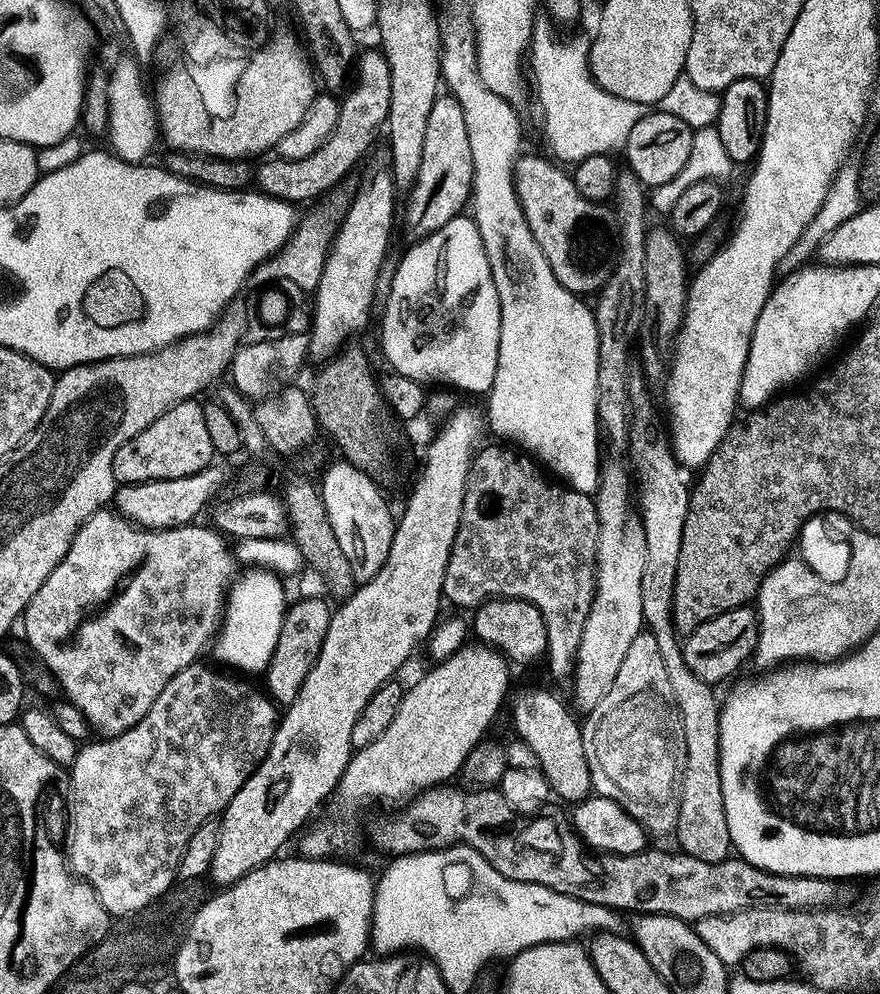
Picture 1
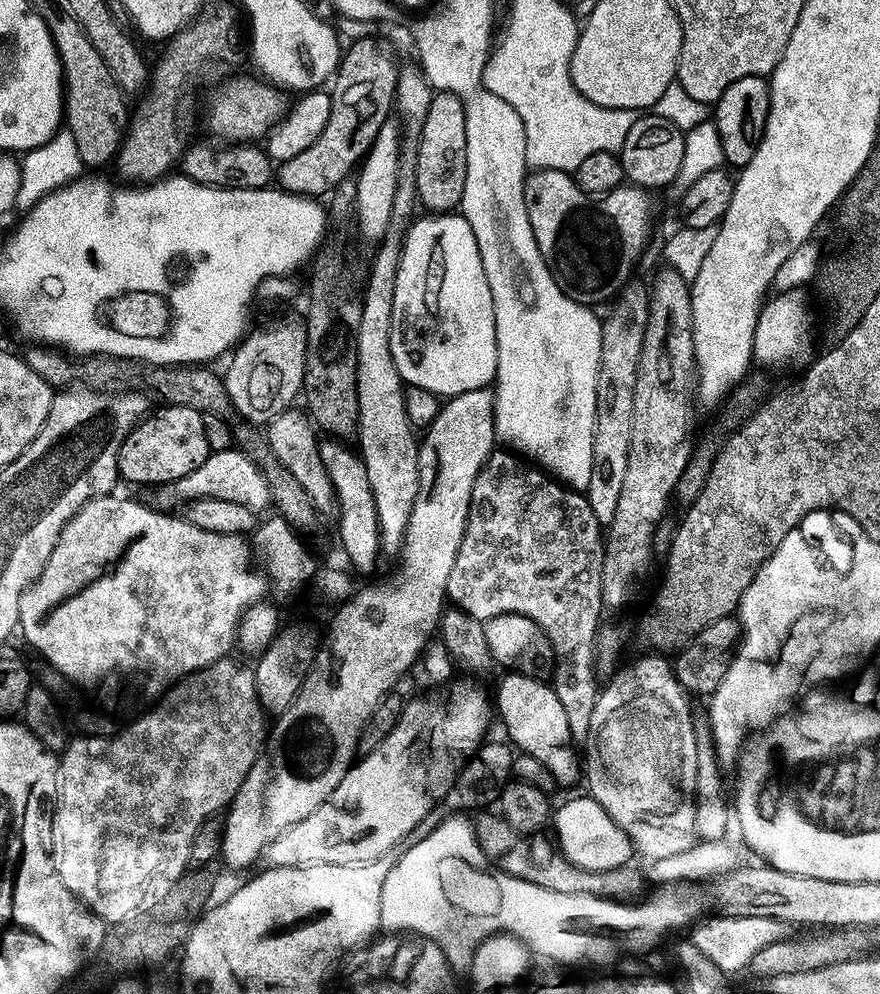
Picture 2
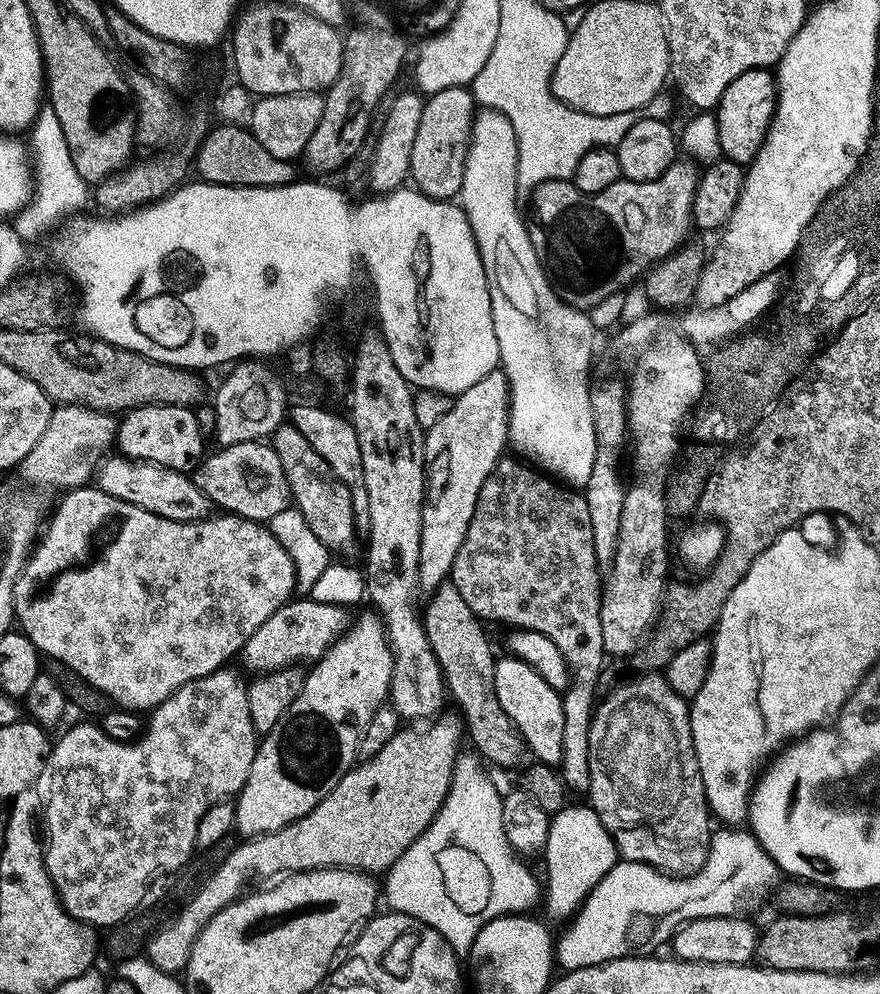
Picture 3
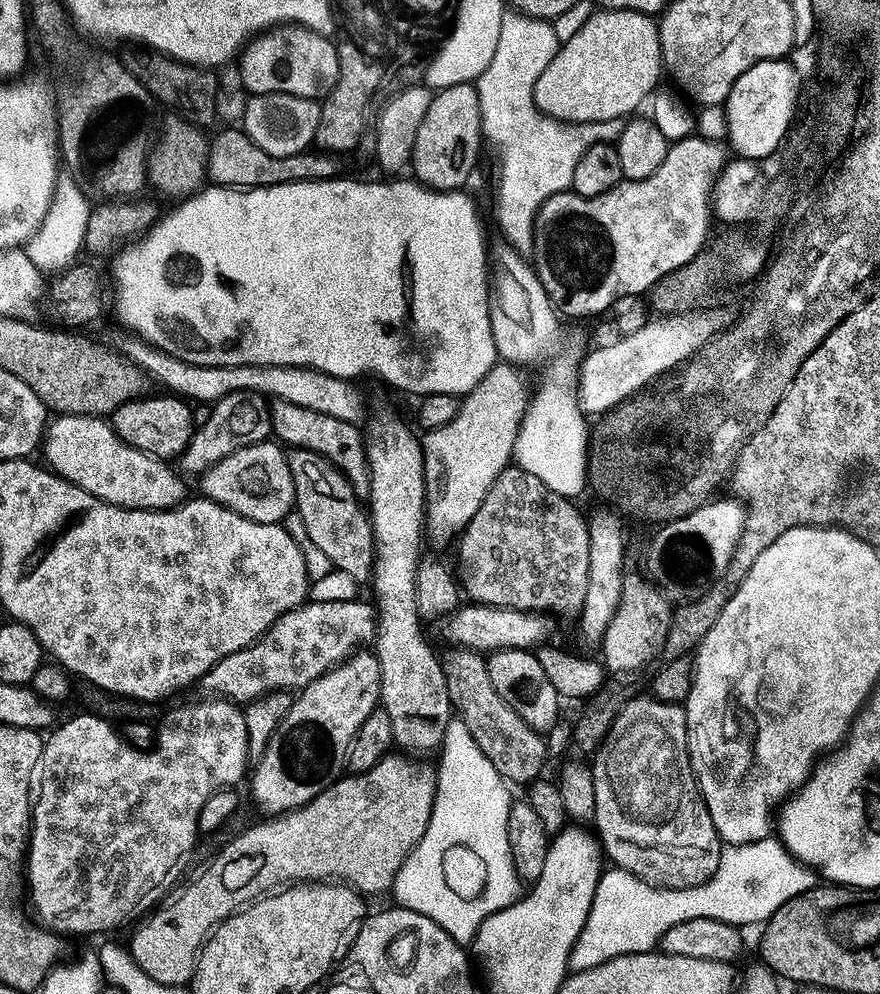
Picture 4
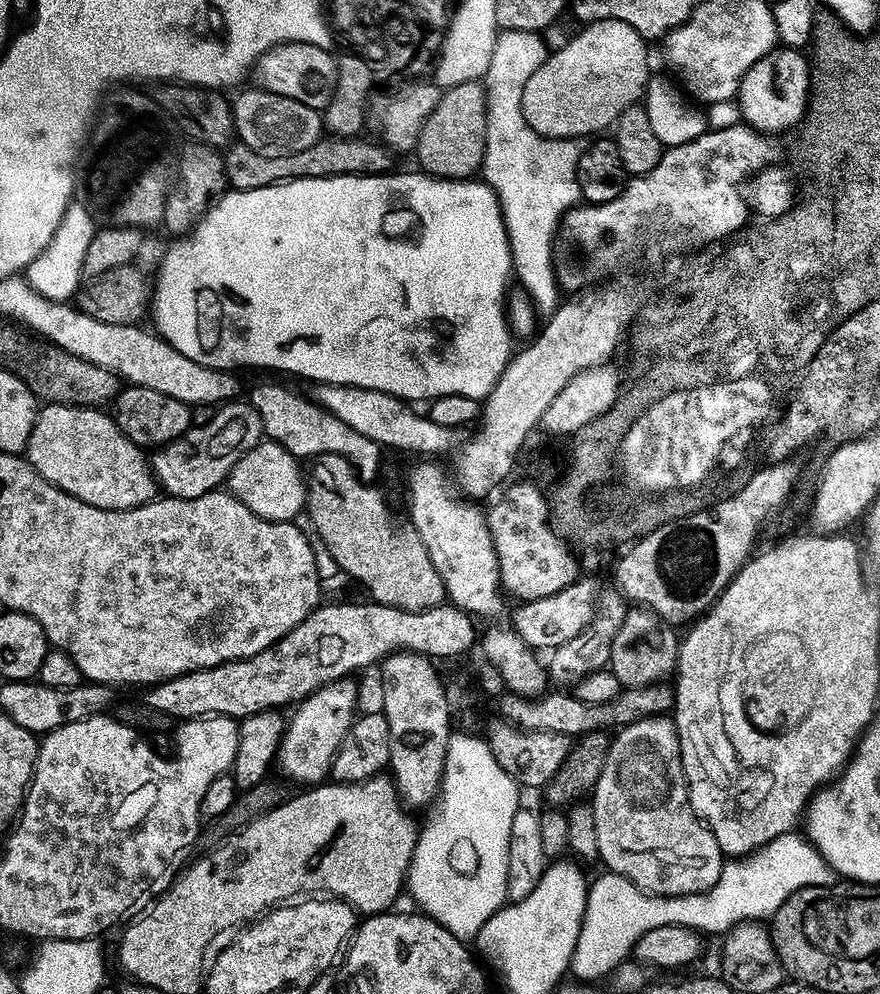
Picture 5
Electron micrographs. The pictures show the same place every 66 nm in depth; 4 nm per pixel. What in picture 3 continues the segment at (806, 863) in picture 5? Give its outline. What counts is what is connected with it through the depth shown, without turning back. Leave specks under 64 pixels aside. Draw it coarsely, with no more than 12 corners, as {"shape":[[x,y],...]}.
{"shape":[[751,831],[690,876],[621,859],[554,944],[573,972],[647,956],[777,887]]}

